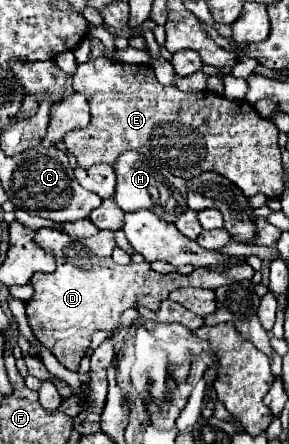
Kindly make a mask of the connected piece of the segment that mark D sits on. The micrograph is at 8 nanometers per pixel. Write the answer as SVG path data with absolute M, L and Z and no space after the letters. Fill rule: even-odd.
M42 227L36 231L36 243L40 247L48 247L56 255L56 271L54 273L34 273L30 279L30 285L34 287L32 299L26 303L26 315L28 325L32 329L32 335L70 371L78 371L80 359L86 355L92 335L96 331L116 331L120 329L120 317L126 309L138 309L146 307L158 313L158 307L174 289L182 287L206 287L206 289L218 289L222 285L230 285L236 281L252 279L254 269L248 263L232 265L230 269L198 269L190 275L180 273L168 273L160 275L150 269L150 263L128 263L118 265L112 261L112 249L114 249L114 237L110 237L112 245L108 245L108 239L86 237L86 239L74 239L62 231Z

